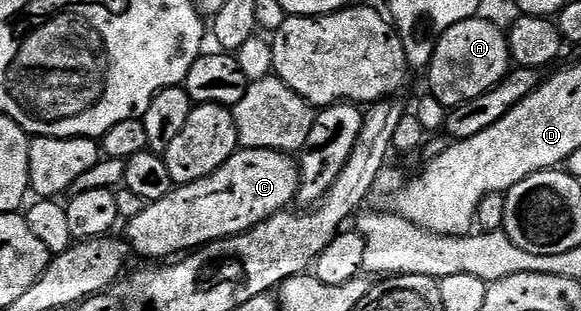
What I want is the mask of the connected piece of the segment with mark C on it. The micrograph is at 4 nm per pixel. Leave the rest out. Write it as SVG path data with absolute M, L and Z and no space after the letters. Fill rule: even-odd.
M240 147L220 168L213 170L213 174L197 182L178 185L169 194L165 194L165 198L150 201L141 210L141 214L137 214L137 218L126 221L125 240L134 255L136 252L137 255L151 260L147 262L163 262L180 254L190 254L206 248L217 240L240 236L242 232L264 224L271 216L290 209L296 203L298 194L299 165L288 153L274 152L268 148Z

